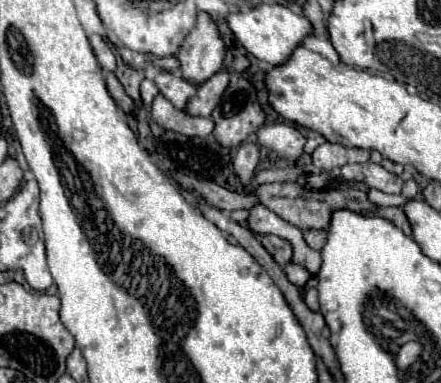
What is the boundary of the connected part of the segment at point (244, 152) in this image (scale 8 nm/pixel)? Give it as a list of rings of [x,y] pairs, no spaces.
[[[246,142],[240,146],[236,158],[234,158],[234,168],[238,172],[238,176],[242,178],[244,184],[250,182],[252,174],[254,174],[254,168],[258,164],[258,146],[254,142]]]

